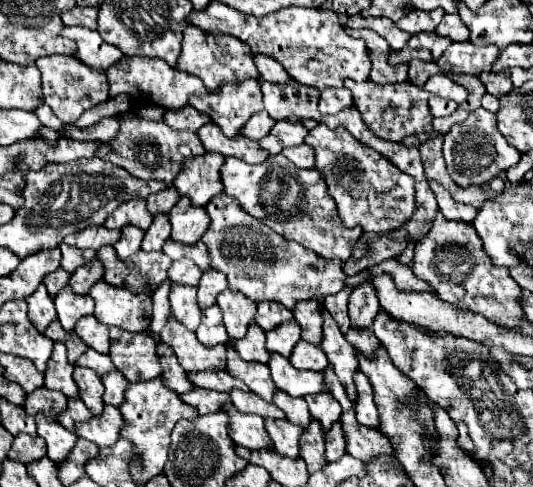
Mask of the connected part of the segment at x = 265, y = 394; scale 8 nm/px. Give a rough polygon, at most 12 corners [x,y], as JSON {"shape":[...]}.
{"shape":[[226,344],[226,372],[272,402],[268,366],[246,362]]}

